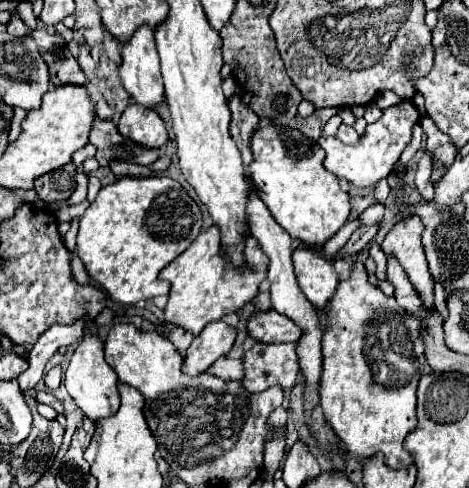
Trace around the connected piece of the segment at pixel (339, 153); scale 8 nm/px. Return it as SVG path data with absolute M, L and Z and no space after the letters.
M401 101L393 107L387 107L375 123L367 125L365 135L357 145L343 145L337 137L321 137L317 143L325 151L325 169L337 175L339 179L347 179L355 187L371 187L379 179L387 177L399 155L407 147L412 138L412 128L419 121L419 111L413 101Z

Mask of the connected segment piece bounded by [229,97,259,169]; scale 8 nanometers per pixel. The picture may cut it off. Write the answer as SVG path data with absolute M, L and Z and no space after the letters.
M239 97L229 99L229 109L231 109L229 131L231 131L231 137L235 139L237 147L241 149L241 159L243 159L243 165L247 169L253 161L251 137L259 125L259 117Z

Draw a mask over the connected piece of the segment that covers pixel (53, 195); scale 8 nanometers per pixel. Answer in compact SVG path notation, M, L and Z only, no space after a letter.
M67 163L61 169L55 169L51 173L45 173L43 177L37 177L35 179L37 197L41 201L45 201L45 203L67 199L75 191L75 187L77 187L75 175L77 175L75 165Z

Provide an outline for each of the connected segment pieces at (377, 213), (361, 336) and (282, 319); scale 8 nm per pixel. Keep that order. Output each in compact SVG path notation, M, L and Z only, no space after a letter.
M371 205L371 207L367 207L361 215L359 215L359 221L361 221L361 225L365 227L365 225L377 225L381 219L383 219L383 209L385 209L385 205Z
M361 263L355 265L347 281L339 283L335 297L325 307L325 313L327 319L323 335L323 373L319 381L319 405L323 409L327 425L347 447L349 455L365 461L377 453L383 453L389 467L411 467L415 461L411 453L405 451L403 439L417 425L415 391L421 373L419 359L425 359L425 347L419 339L419 321L407 317L407 313L397 305L395 297L387 297L381 289L369 285L367 271Z
M275 309L253 315L247 323L247 329L249 337L261 343L287 343L299 341L303 337L303 329L299 329L299 325L285 315L279 315Z

